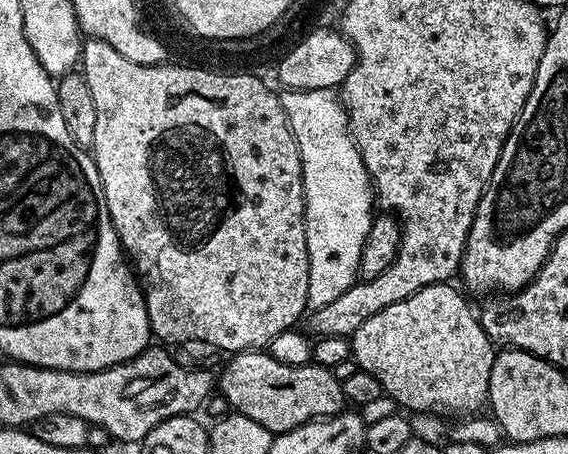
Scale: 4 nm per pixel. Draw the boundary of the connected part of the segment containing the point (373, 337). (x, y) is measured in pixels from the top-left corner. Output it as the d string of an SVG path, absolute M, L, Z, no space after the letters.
M446 281L427 285L403 301L379 309L351 336L351 359L360 370L371 373L379 381L382 392L390 395L406 412L434 411L437 415L465 417L477 413L486 406L489 398L491 365L495 354L495 344L489 340L481 327L476 310L469 308L469 303L453 288L452 282Z

